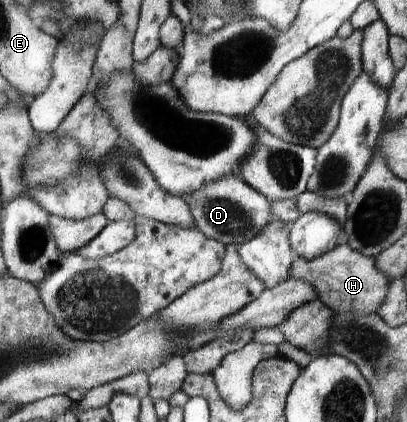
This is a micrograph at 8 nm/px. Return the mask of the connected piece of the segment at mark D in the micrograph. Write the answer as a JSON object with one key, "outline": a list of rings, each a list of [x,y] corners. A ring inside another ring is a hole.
{"outline":[[[239,175],[224,176],[214,184],[206,184],[206,188],[194,192],[192,196],[183,196],[190,208],[194,225],[198,226],[207,237],[221,241],[222,244],[240,246],[261,235],[274,222],[274,214],[270,208],[270,200],[249,185]]]}

